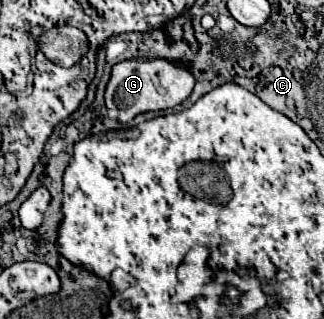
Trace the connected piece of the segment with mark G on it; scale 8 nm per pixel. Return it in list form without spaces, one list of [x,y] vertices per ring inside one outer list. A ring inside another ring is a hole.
[[[166,59],[152,61],[122,61],[112,67],[112,75],[104,93],[106,109],[118,111],[118,121],[128,123],[140,113],[164,111],[180,105],[194,89],[194,77],[184,63],[172,63]]]

